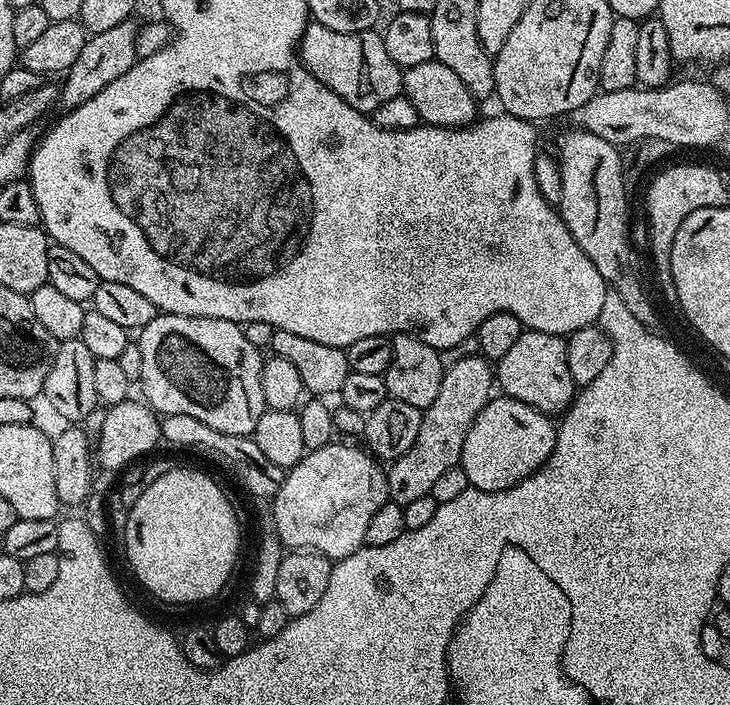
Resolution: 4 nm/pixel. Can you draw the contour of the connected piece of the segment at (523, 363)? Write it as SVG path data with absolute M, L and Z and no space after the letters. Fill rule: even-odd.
M524 330L518 340L514 342L514 346L500 360L495 361L494 376L498 381L499 391L503 395L514 398L518 402L526 402L526 406L534 406L534 410L549 414L567 412L578 391L578 385L574 382L574 378L570 378L570 365L566 363L565 337L545 332Z

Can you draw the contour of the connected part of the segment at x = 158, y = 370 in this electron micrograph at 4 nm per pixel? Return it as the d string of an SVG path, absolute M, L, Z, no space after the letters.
M158 314L145 328L139 329L138 336L140 336L138 337L138 343L142 350L142 374L140 375L138 384L139 387L144 387L145 397L143 396L143 399L153 412L159 414L161 417L173 416L174 414L190 414L190 418L198 418L198 422L202 422L222 434L251 437L254 426L258 426L258 418L262 418L262 414L266 410L262 386L262 374L265 361L262 357L260 358L262 356L261 349L250 346L250 341L246 339L246 334L241 325L234 323L232 320L223 320L222 318Z

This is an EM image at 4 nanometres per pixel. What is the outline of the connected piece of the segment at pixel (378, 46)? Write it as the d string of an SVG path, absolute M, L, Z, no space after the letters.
M315 22L304 28L298 49L300 61L338 98L342 98L354 110L371 114L382 102L401 95L402 69L386 54L383 35L379 31L359 32L358 34L338 34Z

